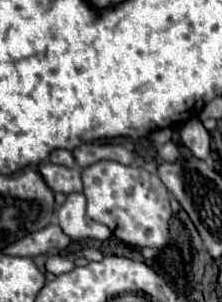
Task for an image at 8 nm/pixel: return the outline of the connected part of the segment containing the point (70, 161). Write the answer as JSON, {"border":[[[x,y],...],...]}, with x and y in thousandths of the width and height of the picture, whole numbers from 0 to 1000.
{"border":[[[252,493],[234,513],[225,513],[225,540],[252,540],[252,546],[288,546],[288,553],[333,553],[342,546],[342,526],[315,500],[297,493]]]}

